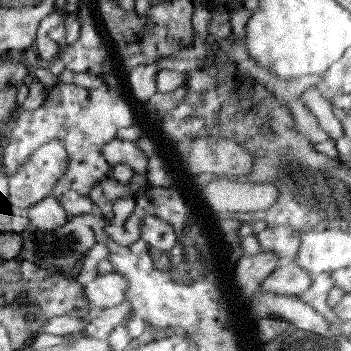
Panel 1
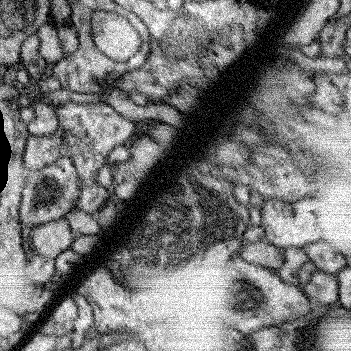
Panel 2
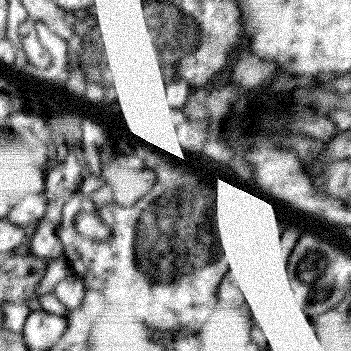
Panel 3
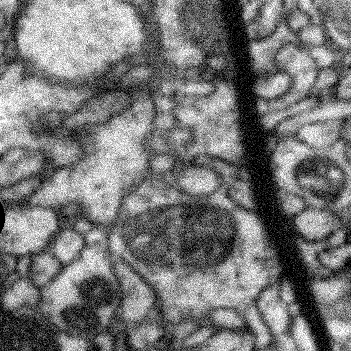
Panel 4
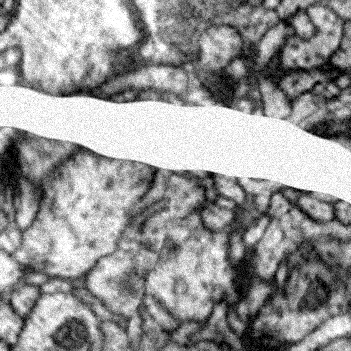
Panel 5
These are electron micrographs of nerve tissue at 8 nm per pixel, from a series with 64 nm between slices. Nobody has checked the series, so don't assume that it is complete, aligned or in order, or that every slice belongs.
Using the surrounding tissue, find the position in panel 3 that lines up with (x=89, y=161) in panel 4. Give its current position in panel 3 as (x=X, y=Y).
(x=297, y=178)

